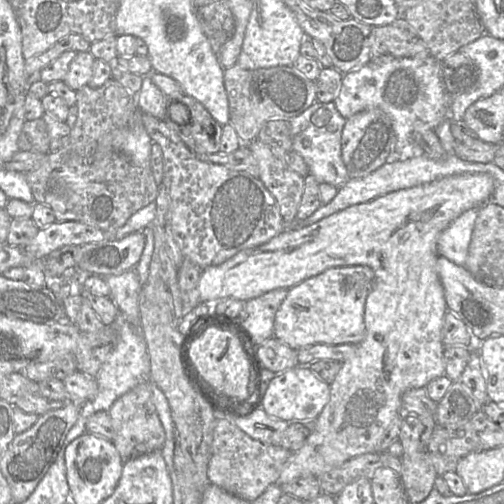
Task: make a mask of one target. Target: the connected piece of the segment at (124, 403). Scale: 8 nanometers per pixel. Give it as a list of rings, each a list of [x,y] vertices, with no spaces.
[[[148,379],[120,396],[108,410],[114,429],[113,443],[123,461],[160,451],[166,439],[163,425],[152,401],[151,381]]]

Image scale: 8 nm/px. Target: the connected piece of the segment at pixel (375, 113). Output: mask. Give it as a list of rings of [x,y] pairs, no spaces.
[[[378,108],[365,110],[348,118],[342,131],[341,155],[349,180],[364,178],[387,163],[396,140],[391,118]]]

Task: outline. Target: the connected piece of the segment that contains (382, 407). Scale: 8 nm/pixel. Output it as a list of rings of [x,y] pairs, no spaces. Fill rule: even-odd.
[[[460,174],[444,177],[430,183],[389,193],[363,204],[348,207],[323,218],[314,224],[300,229],[284,230],[262,245],[241,250],[227,261],[201,270],[197,287],[200,296],[200,303],[222,299],[247,301],[272,290],[280,288],[289,289],[308,278],[335,267],[364,265],[370,267],[374,272],[372,288],[367,296],[364,310],[365,337],[360,343],[354,344],[355,350],[352,357],[341,362],[341,368],[333,382],[330,384],[329,401],[316,418],[315,429],[308,436],[304,444],[299,449],[292,452],[280,472],[279,478],[276,482],[277,485],[283,486],[284,484],[300,477],[318,477],[321,474],[341,465],[345,461],[362,454],[387,452],[389,447],[398,440],[401,426],[400,411],[402,394],[409,389],[425,388],[431,380],[445,375],[445,363],[443,358],[443,350],[445,346],[442,342],[442,329],[444,316],[448,309],[444,297],[443,286],[436,271],[436,262],[439,256],[437,252],[438,237],[463,212],[474,207],[480,207],[489,202],[493,191],[494,180],[489,174]]]

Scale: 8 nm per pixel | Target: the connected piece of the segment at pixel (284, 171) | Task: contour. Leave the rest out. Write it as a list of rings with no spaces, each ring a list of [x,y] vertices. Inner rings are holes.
[[[259,139],[242,146],[247,146],[257,160],[259,178],[276,199],[283,220],[294,221],[304,191],[304,176],[289,169]]]

